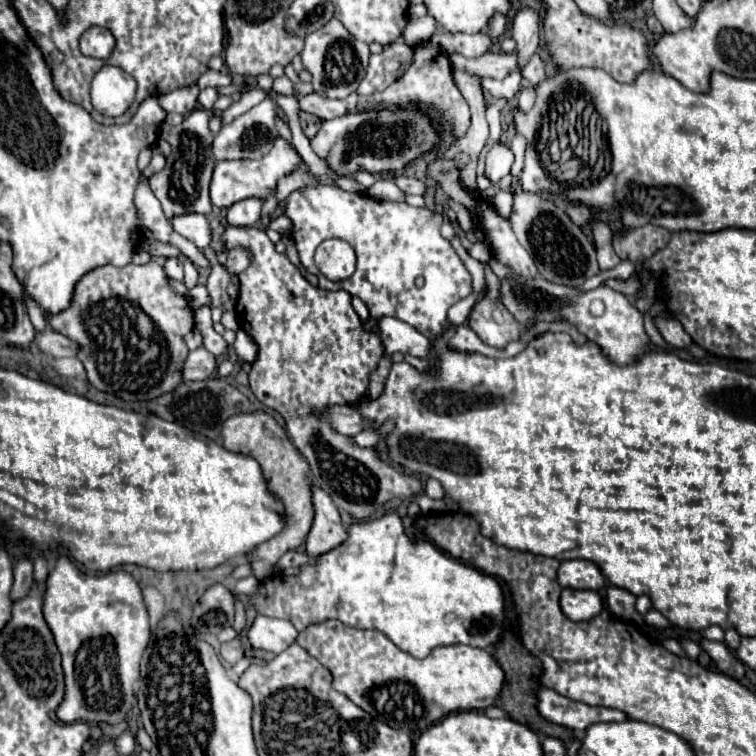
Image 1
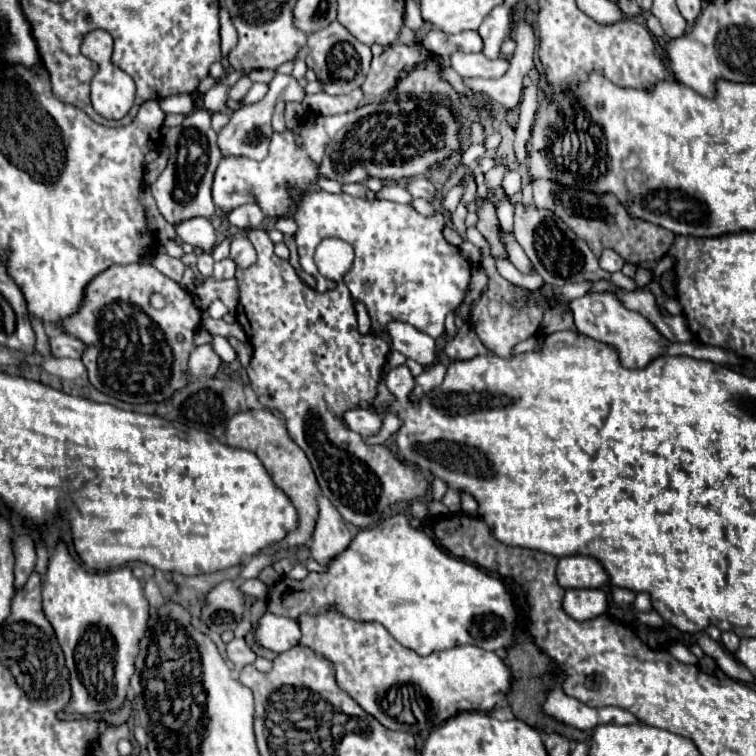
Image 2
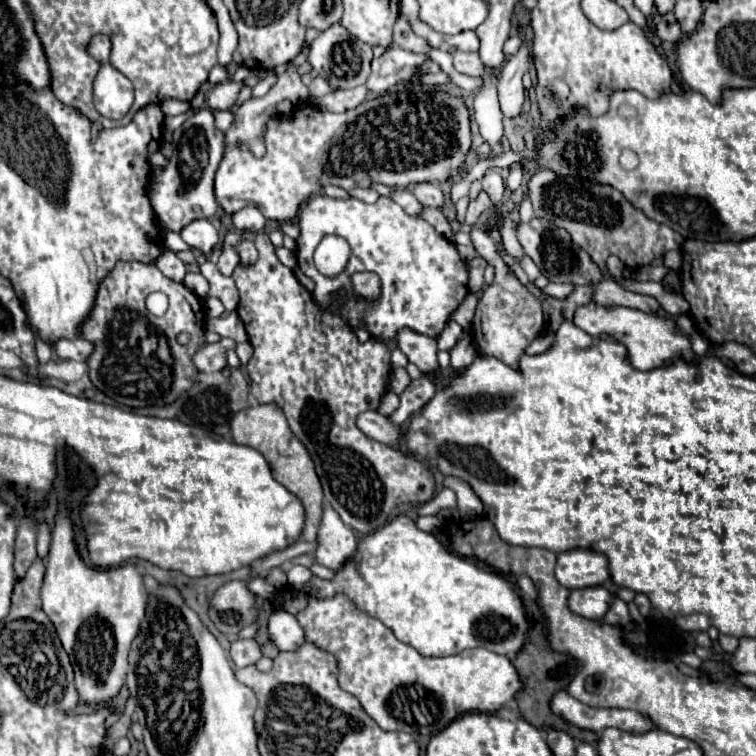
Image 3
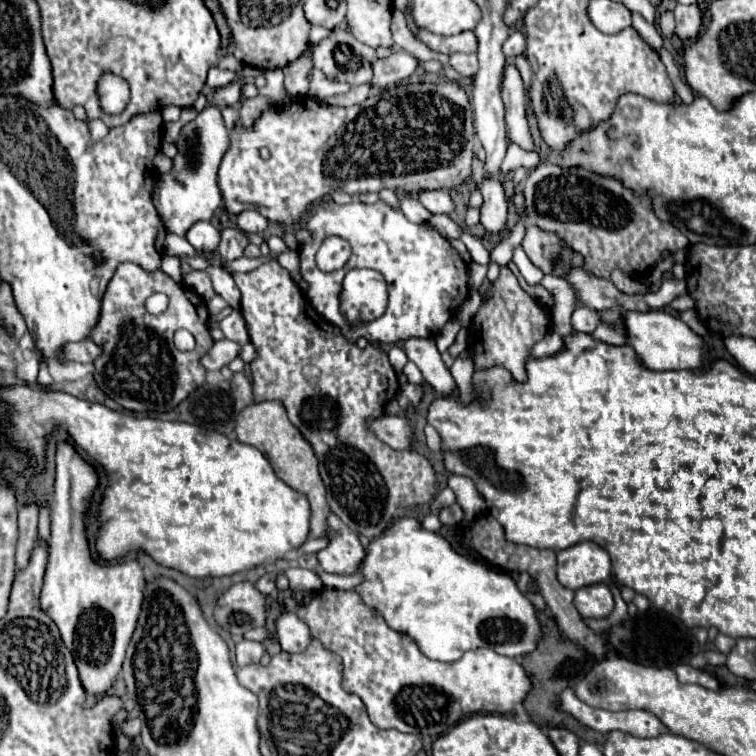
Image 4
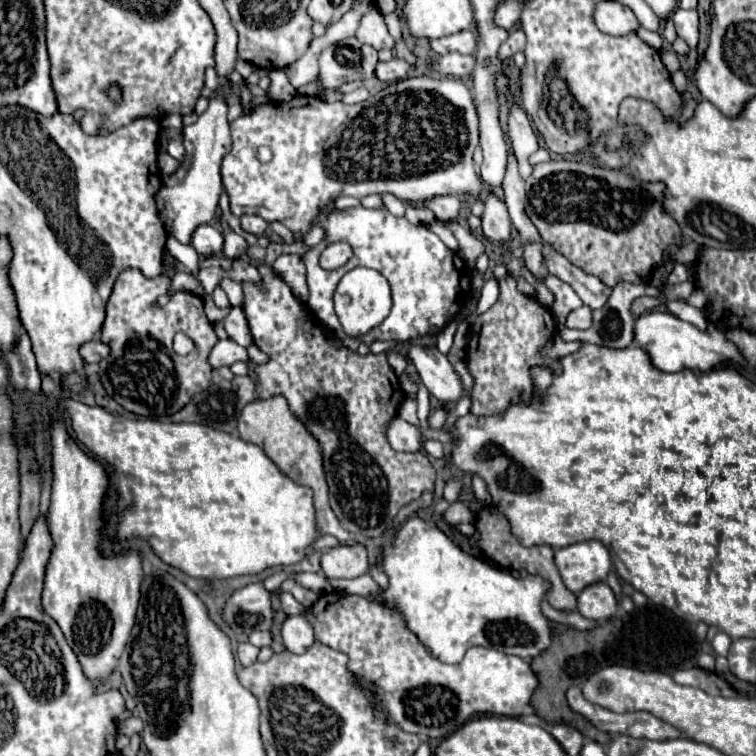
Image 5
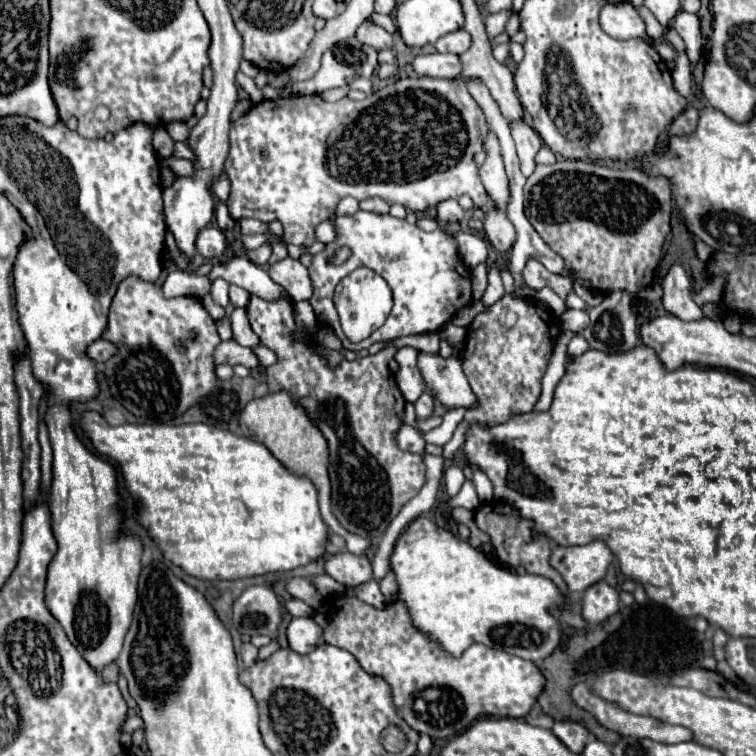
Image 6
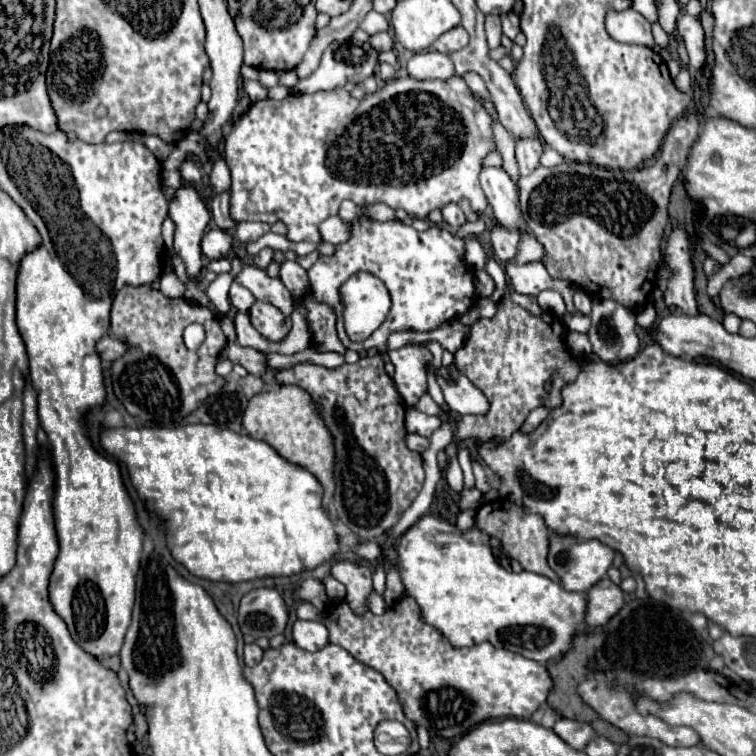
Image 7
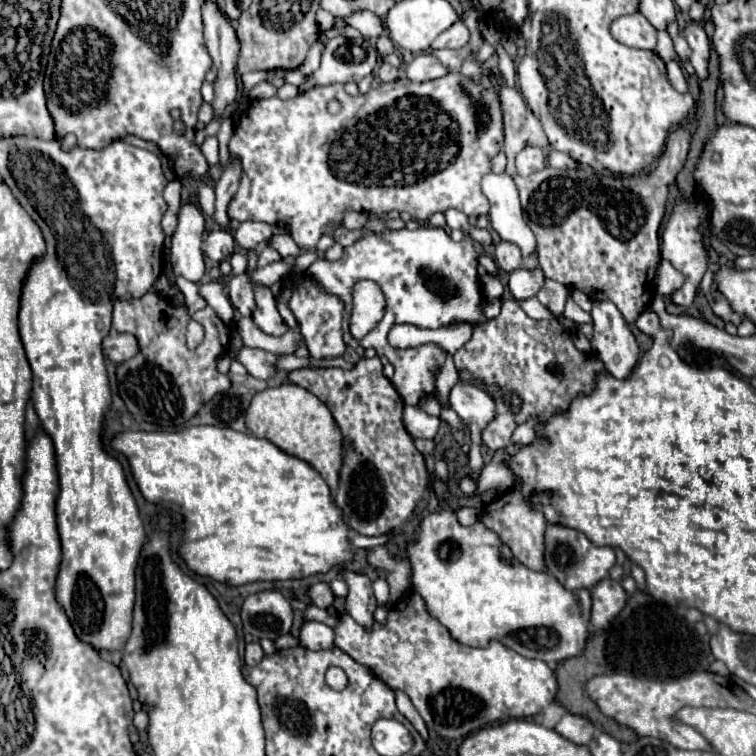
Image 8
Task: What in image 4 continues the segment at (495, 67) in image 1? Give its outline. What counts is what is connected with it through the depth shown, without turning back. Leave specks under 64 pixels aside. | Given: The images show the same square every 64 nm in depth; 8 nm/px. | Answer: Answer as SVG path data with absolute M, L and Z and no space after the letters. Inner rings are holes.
M450 54L450 66L464 76L474 76L478 68L476 54Z

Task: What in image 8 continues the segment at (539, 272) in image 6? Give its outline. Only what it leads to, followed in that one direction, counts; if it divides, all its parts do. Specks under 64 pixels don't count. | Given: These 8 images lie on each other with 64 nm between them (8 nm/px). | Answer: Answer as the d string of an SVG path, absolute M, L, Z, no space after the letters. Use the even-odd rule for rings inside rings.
M520 266L516 272L510 272L508 276L508 288L516 300L532 298L540 290L540 284L544 284L546 276L540 268L536 272L528 272L528 268ZM568 292L568 300L566 300L566 318L574 320L574 322L590 322L592 324L590 314L584 312L580 306L576 306L570 296L572 296L572 292Z

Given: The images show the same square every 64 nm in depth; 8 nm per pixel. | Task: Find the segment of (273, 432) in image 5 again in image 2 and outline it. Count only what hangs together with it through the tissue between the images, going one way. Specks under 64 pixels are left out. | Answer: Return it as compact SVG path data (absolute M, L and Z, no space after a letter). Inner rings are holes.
M266 408L238 412L226 424L226 444L232 446L232 448L242 448L242 450L254 452L260 458L260 462L264 464L264 468L270 474L272 482L292 500L294 508L298 510L298 526L296 526L296 530L288 532L288 536L284 540L280 540L278 544L270 546L268 552L306 546L310 542L310 536L314 532L314 524L316 524L316 518L318 518L316 496L320 494L320 488L318 488L316 476L314 476L314 472L310 468L310 462L308 462L306 454L288 436L284 420L278 414L274 414L272 410L266 410Z

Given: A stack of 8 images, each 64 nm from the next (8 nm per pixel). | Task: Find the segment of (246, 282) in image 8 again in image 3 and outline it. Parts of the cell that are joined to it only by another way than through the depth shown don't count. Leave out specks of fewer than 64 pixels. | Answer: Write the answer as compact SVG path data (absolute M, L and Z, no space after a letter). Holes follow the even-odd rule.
M204 260L204 262L200 264L200 272L204 274L204 278L206 278L208 284L210 284L210 290L208 290L208 294L204 296L204 300L208 300L208 298L218 298L218 300L222 300L222 304L226 306L228 312L236 310L236 306L238 306L238 288L236 288L234 280L222 276L210 260Z

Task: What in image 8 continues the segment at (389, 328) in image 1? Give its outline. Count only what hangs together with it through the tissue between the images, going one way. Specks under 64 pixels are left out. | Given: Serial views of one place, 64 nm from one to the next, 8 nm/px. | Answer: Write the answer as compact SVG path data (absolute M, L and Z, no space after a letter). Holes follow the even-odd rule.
M458 380L452 390L450 390L450 406L454 408L454 412L462 418L464 424L468 424L470 434L472 434L472 448L470 448L470 458L472 454L478 456L478 448L482 444L480 434L486 428L486 424L494 418L494 400L480 390L474 384L464 384L462 380Z

